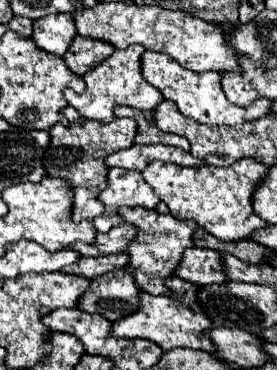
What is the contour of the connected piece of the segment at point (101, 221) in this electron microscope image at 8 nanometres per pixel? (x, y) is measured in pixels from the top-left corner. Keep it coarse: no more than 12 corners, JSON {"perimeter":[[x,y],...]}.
{"perimeter":[[110,167],[98,195],[106,211],[92,221],[106,233],[118,207],[154,209],[160,203],[140,171]]}

